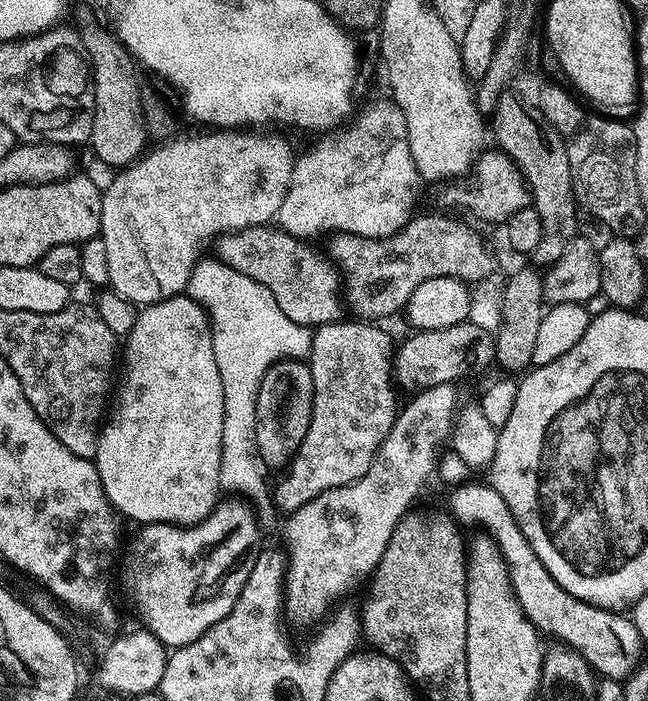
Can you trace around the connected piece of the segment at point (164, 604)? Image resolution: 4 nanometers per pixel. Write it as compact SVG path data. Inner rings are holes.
M225 499L217 503L216 509L196 524L145 524L128 548L128 557L122 564L128 567L128 592L144 615L149 629L156 633L163 643L172 650L194 642L208 629L234 610L246 578L250 578L252 564L260 555L260 524L256 516L244 504Z

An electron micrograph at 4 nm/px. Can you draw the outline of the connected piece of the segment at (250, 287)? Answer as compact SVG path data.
M215 258L197 259L196 265L192 267L192 273L188 279L186 289L187 295L191 296L201 308L208 314L208 322L212 325L212 349L214 350L214 362L218 362L218 374L222 374L222 394L224 395L224 417L222 418L222 462L220 463L220 486L221 489L228 490L233 488L234 491L242 490L260 490L264 486L264 475L266 469L260 451L258 450L258 434L256 433L256 403L258 402L258 392L260 384L264 381L264 376L269 370L282 360L299 360L307 357L312 350L312 334L313 329L307 324L299 324L294 322L282 312L282 306L278 306L278 302L274 300L274 294L270 294L270 290L266 290L266 286L262 286L258 282L254 282L254 278L246 278L246 274L238 274L238 270L234 270L230 266L223 264L221 260Z

